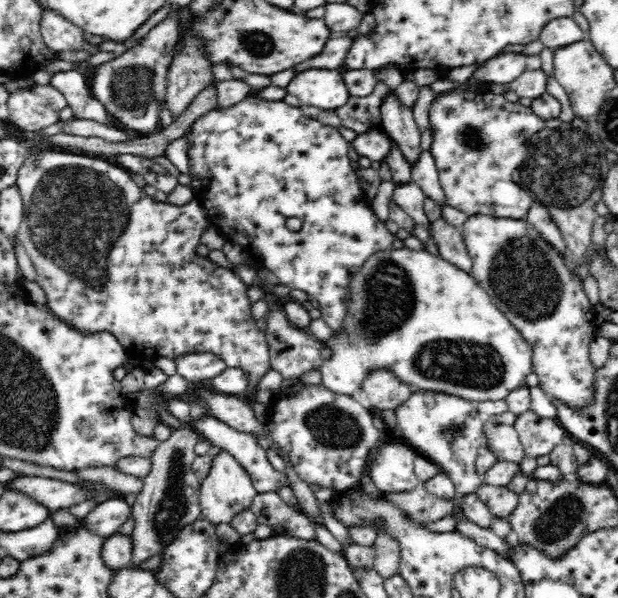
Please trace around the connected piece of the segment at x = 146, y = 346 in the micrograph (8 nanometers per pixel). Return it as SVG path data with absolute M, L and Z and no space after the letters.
M32 147L18 169L16 185L24 205L23 219L16 238L31 258L38 273L37 284L46 293L46 309L50 310L58 320L85 334L110 332L126 350L128 360L156 360L164 357L174 361L188 354L210 352L212 355L217 355L228 367L238 368L246 373L249 383L244 397L247 400L254 399L258 384L266 372L271 369L271 349L268 345L266 329L260 330L258 320L252 316L253 303L249 299L250 290L240 281L240 278L230 269L198 253L196 248L200 244L200 236L206 225L209 224L208 213L201 204L200 198L195 198L184 206L157 202L146 195L143 186L139 185L124 167L112 164L102 157L90 157L80 152L58 151L54 147L47 149Z

